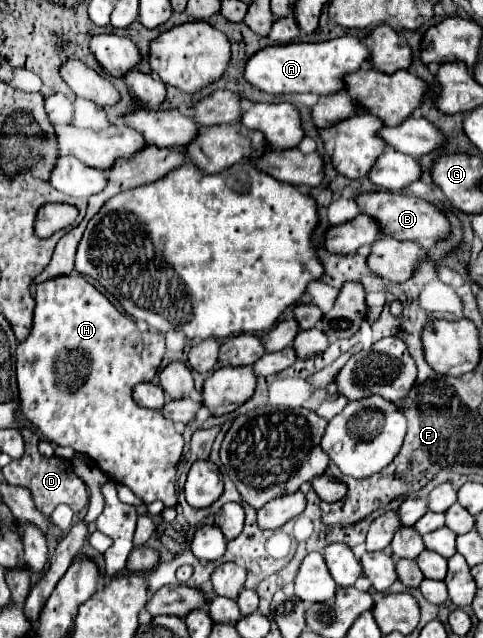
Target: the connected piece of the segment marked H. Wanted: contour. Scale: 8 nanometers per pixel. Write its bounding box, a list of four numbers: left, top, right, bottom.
[16,274,184,508]

